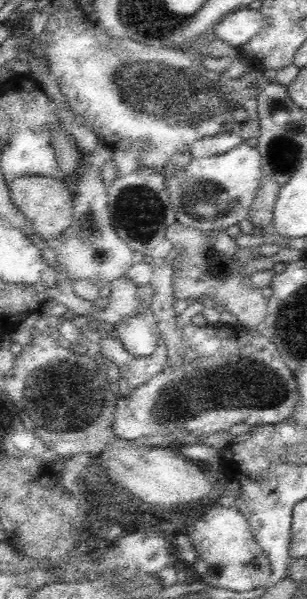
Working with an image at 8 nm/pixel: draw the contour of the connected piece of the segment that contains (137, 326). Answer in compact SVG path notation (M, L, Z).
M153 312L126 317L113 329L123 346L136 358L150 356L159 346L157 319Z

